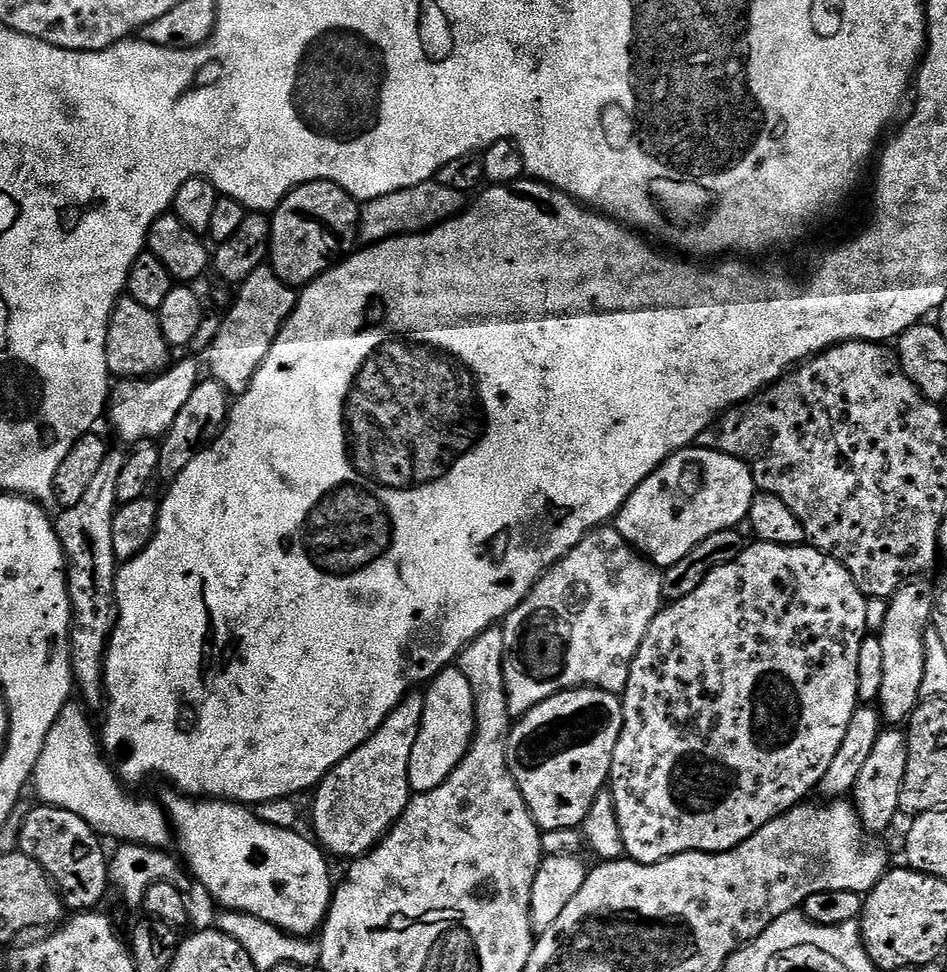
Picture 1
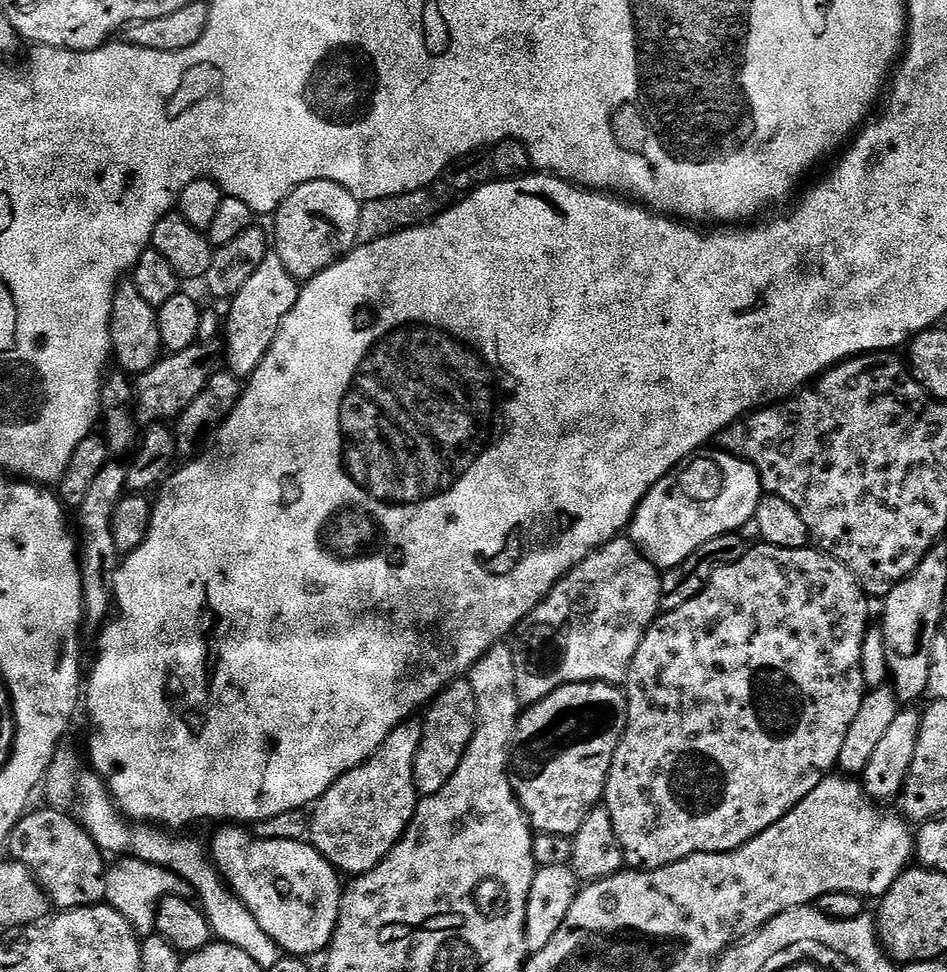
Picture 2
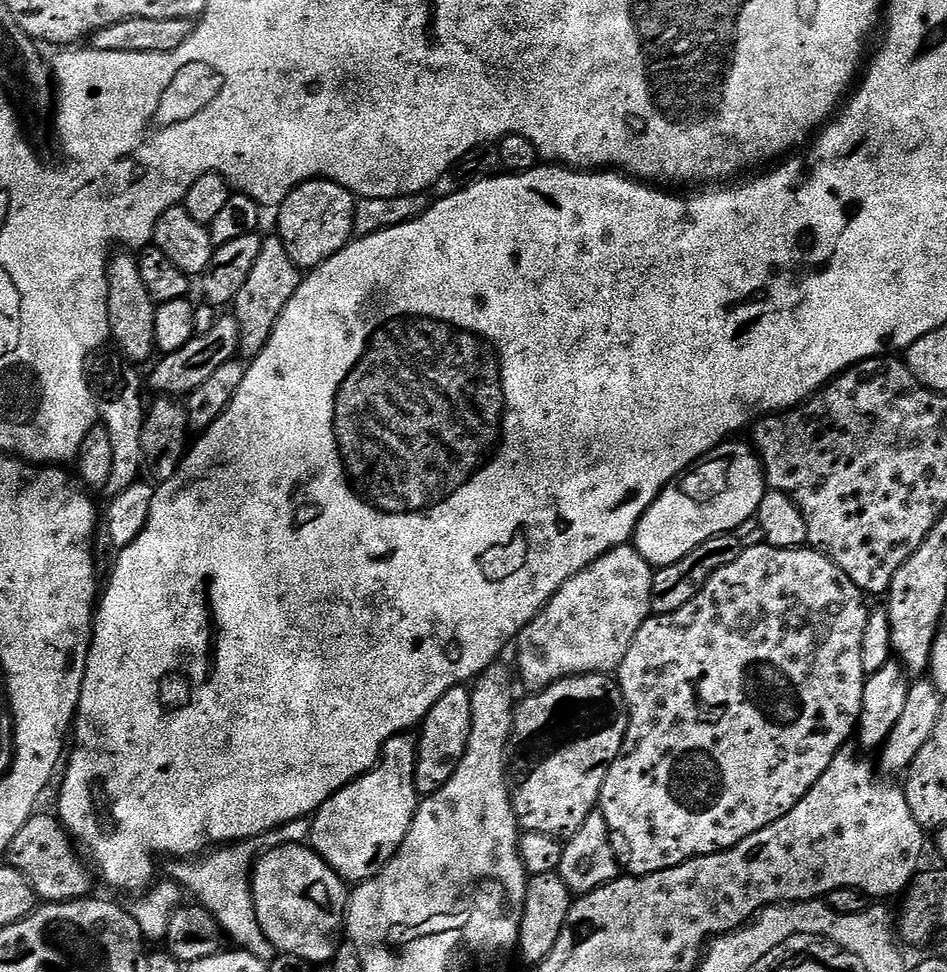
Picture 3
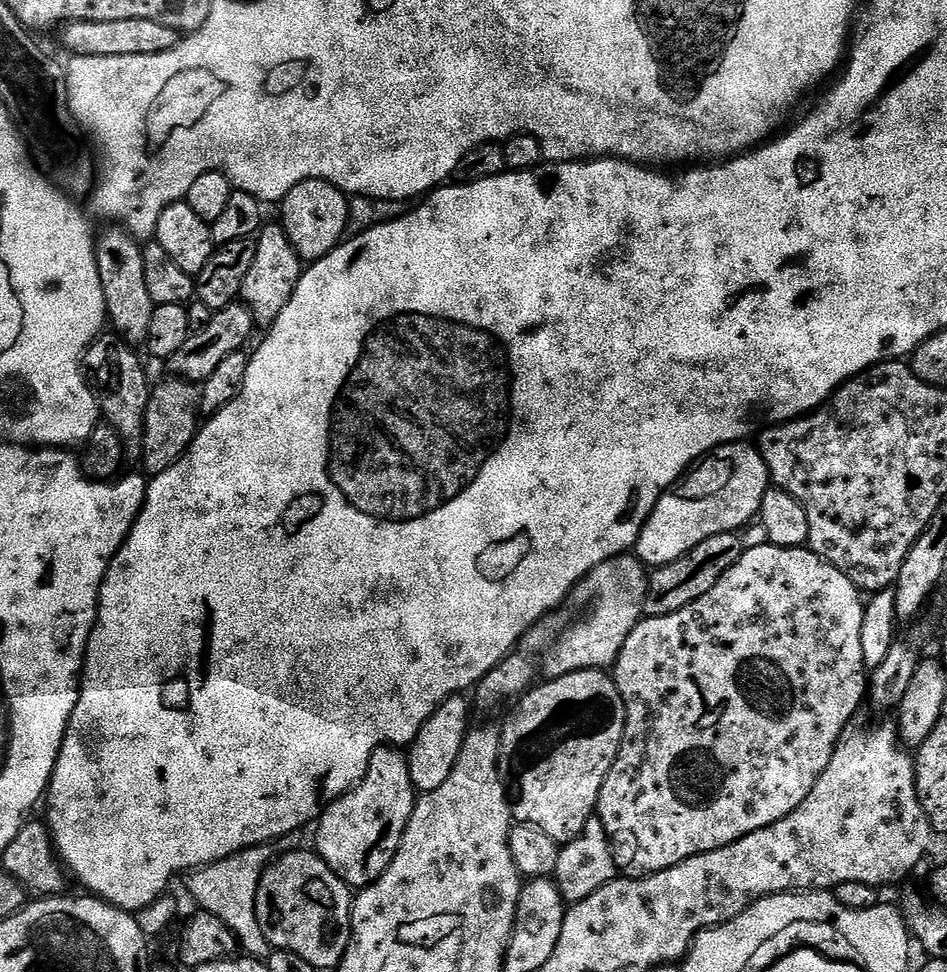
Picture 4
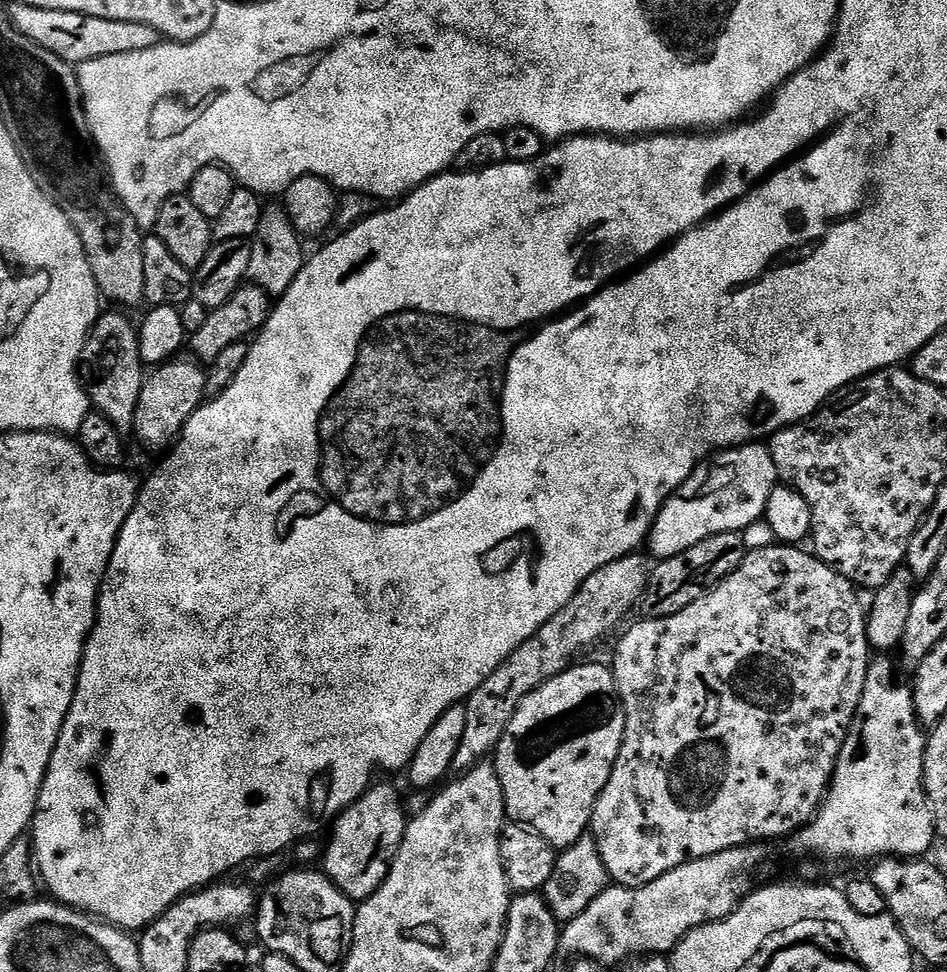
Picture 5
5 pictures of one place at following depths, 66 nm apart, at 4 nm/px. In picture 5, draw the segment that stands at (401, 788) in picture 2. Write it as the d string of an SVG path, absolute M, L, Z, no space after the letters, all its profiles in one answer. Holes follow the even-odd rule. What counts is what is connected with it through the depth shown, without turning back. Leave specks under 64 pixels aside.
M377 783L375 787L364 793L359 800L354 801L350 807L344 809L336 817L331 825L332 837L322 852L322 871L331 880L332 885L342 894L346 894L348 899L359 902L370 898L382 886L386 874L392 865L392 859L398 854L398 846L404 837L404 831L408 829L409 817L404 816L404 804L400 801L400 796L396 793L396 788L392 784Z

